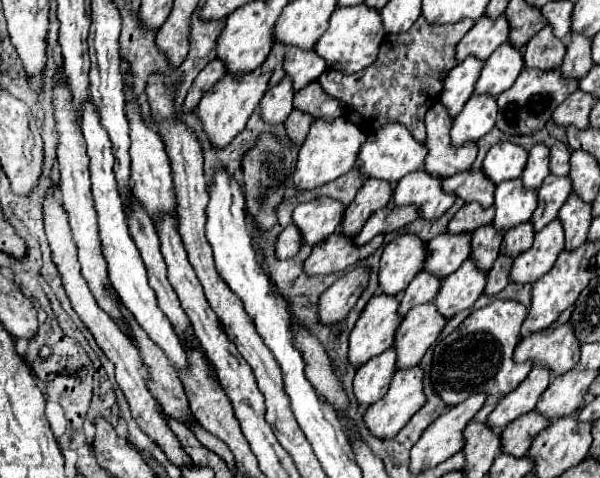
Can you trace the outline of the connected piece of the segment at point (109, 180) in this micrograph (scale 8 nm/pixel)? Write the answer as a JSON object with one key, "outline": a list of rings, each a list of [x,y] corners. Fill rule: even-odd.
{"outline":[[[90,101],[86,103],[86,111],[82,111],[82,133],[84,133],[86,145],[88,145],[92,195],[94,195],[94,205],[96,205],[96,213],[98,213],[98,231],[102,237],[102,249],[106,251],[106,263],[110,269],[110,281],[112,281],[116,293],[120,295],[124,307],[128,311],[132,311],[134,319],[150,335],[150,339],[156,345],[160,345],[160,349],[166,353],[168,361],[178,371],[188,369],[190,367],[188,355],[186,355],[178,335],[174,333],[170,319],[158,307],[158,297],[156,297],[156,293],[150,287],[150,281],[146,277],[146,265],[142,263],[142,257],[140,257],[140,253],[138,253],[138,249],[128,233],[128,223],[126,223],[126,215],[122,209],[122,199],[118,197],[118,187],[116,187],[116,179],[112,173],[114,155],[110,153],[110,141],[106,141],[106,133],[102,133],[102,127],[98,125],[98,117],[94,117],[94,109],[90,109]]]}

